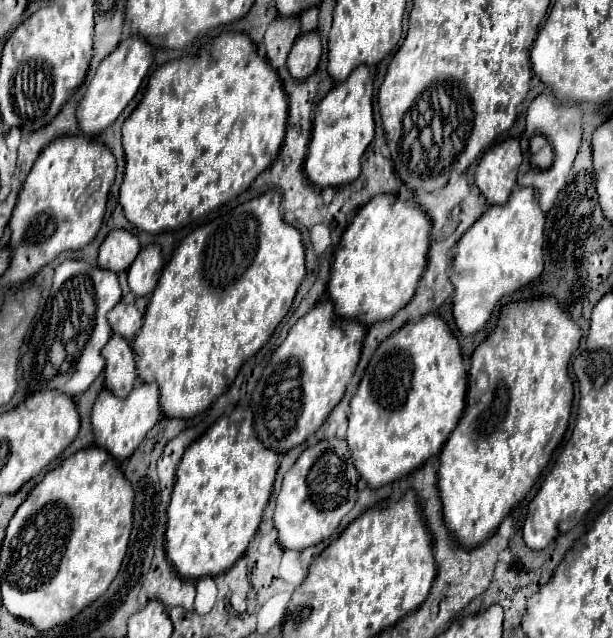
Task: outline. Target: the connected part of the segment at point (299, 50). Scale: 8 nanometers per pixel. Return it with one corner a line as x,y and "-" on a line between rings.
310,31
310,33
302,33
296,43
290,49
288,55
288,69
292,75
296,75
298,79
304,79
308,75
314,73
314,69
318,67
322,55
322,43
320,43
320,33
318,31

